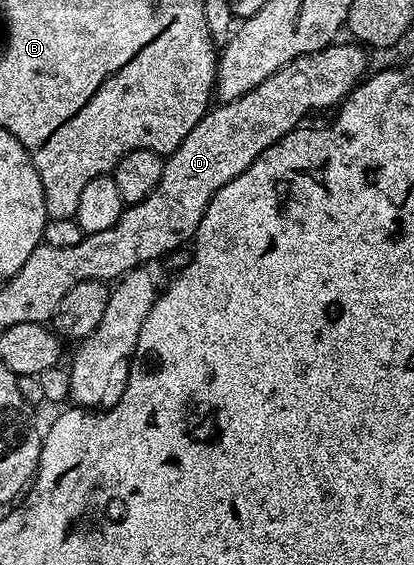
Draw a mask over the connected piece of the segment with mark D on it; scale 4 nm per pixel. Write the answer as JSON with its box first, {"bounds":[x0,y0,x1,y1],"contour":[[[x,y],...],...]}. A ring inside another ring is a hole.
{"bounds":[115,41,370,261],"contour":[[[353,41],[341,42],[334,42],[332,45],[324,47],[322,51],[295,57],[295,61],[291,61],[280,67],[275,73],[271,73],[271,77],[267,77],[255,89],[243,93],[235,101],[221,103],[206,111],[199,121],[199,125],[195,125],[195,129],[191,129],[191,133],[187,133],[187,137],[181,142],[179,149],[175,149],[172,155],[164,160],[165,168],[159,177],[159,186],[143,201],[126,206],[125,210],[121,212],[119,221],[115,221],[115,225],[119,225],[117,231],[123,231],[125,245],[127,243],[135,245],[135,243],[139,243],[139,239],[143,239],[143,245],[147,247],[147,255],[150,255],[154,261],[160,260],[161,255],[167,254],[168,251],[183,246],[185,242],[186,246],[196,236],[199,221],[203,221],[203,213],[207,209],[211,197],[215,197],[215,193],[219,193],[219,189],[223,189],[223,185],[227,185],[227,181],[239,177],[239,173],[247,170],[268,147],[279,142],[289,131],[295,131],[302,126],[306,122],[305,115],[311,114],[312,111],[325,111],[328,107],[330,109],[336,108],[345,96],[362,79],[366,78],[367,72],[370,70],[364,46]]]}

